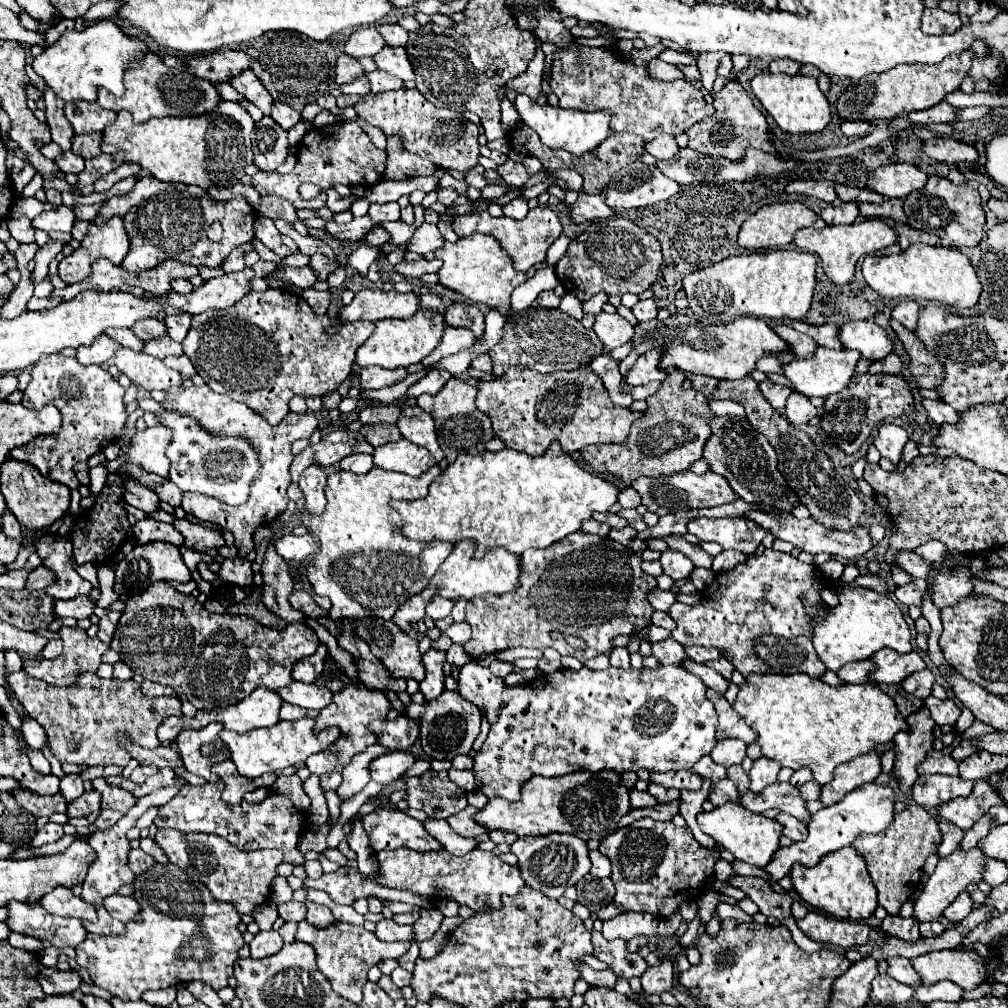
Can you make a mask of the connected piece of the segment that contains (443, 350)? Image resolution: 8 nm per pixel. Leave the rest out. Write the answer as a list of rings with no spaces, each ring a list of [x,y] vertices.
[[[446,326],[444,330],[444,336],[442,336],[442,344],[424,358],[424,366],[432,366],[436,362],[440,362],[442,358],[446,356],[452,356],[452,354],[458,354],[466,348],[470,348],[472,344],[476,342],[476,336],[474,332],[468,332],[466,328],[452,328],[452,326]]]

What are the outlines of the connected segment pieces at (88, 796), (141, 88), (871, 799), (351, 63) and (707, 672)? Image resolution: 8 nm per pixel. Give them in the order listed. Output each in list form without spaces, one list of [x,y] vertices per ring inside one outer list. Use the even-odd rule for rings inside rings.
[[[88,790],[80,798],[76,798],[74,802],[70,802],[66,814],[70,818],[86,818],[92,812],[100,810],[100,802],[102,802],[102,796],[96,790]]]
[[[148,52],[144,60],[132,64],[132,68],[124,72],[124,86],[126,94],[120,98],[104,88],[98,88],[98,104],[114,112],[128,110],[134,116],[134,124],[164,116],[198,116],[204,112],[212,112],[218,104],[218,92],[212,83],[191,74],[189,76],[186,70],[166,66],[154,52]]]
[[[868,782],[856,788],[854,792],[848,792],[844,800],[812,814],[812,820],[808,824],[808,838],[802,842],[794,842],[788,848],[780,848],[764,870],[770,874],[772,882],[780,882],[784,876],[790,874],[790,866],[796,862],[800,862],[802,866],[814,866],[822,856],[850,846],[858,834],[882,832],[894,820],[894,802],[896,802],[896,788],[890,784]]]
[[[342,54],[336,62],[336,84],[348,84],[358,76],[364,76],[364,68],[360,66],[360,62],[348,54]]]
[[[686,662],[684,664],[684,668],[688,670],[688,672],[692,672],[692,674],[696,674],[708,688],[712,688],[712,690],[716,690],[716,692],[720,692],[722,696],[726,694],[726,690],[728,690],[728,684],[730,684],[730,680],[726,680],[722,674],[718,674],[716,670],[712,670],[712,668],[708,668],[708,666],[704,666],[704,664],[696,664],[696,662]]]

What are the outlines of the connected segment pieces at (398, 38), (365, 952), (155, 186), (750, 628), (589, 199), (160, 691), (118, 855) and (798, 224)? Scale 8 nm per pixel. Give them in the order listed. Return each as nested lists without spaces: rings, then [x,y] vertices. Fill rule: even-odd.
[[[400,24],[378,26],[378,32],[384,36],[384,40],[386,40],[388,46],[406,46],[408,44],[410,32],[406,28],[402,28]]]
[[[306,920],[298,924],[296,940],[302,940],[306,944],[312,944],[318,956],[318,968],[324,972],[332,984],[332,988],[352,1002],[362,1000],[362,988],[368,982],[368,970],[378,964],[384,958],[400,958],[410,944],[408,942],[382,942],[374,932],[368,932],[362,926],[346,924],[346,922],[334,922],[328,928],[316,928],[310,926]]]
[[[140,178],[130,194],[110,198],[94,222],[104,224],[110,216],[122,216],[126,232],[132,238],[130,252],[122,262],[122,266],[130,272],[154,268],[168,258],[192,266],[220,268],[236,246],[254,238],[252,224],[256,220],[254,208],[244,198],[216,204],[202,188],[180,182],[160,182],[156,178]],[[216,220],[222,222],[224,236],[218,242],[210,242],[206,230]]]
[[[766,548],[758,556],[748,556],[736,568],[716,574],[712,584],[702,592],[698,606],[686,606],[676,602],[670,608],[670,616],[676,622],[672,638],[682,646],[716,646],[746,678],[748,674],[796,674],[804,672],[812,678],[822,678],[826,668],[812,648],[812,616],[828,612],[830,606],[820,598],[822,590],[828,590],[830,582],[824,580],[820,570],[812,564],[804,564],[786,552]]]
[[[580,192],[576,204],[572,206],[572,212],[570,212],[570,216],[576,224],[586,222],[586,220],[594,220],[594,218],[606,220],[612,214],[614,212],[612,212],[612,208],[608,208],[608,204],[604,200],[604,194],[590,196],[590,194],[584,194],[584,192]]]
[[[150,680],[142,682],[142,692],[146,696],[170,696],[170,694],[174,694],[174,690],[170,686],[162,686],[162,684],[156,684]]]
[[[172,786],[172,788],[166,788],[166,790],[154,790],[154,792],[150,792],[148,796],[144,796],[144,798],[140,798],[138,802],[136,802],[136,806],[128,812],[128,814],[124,814],[112,828],[108,828],[108,830],[98,830],[98,832],[94,832],[92,836],[90,836],[90,846],[94,848],[94,852],[96,852],[96,860],[92,862],[92,868],[88,870],[88,876],[86,876],[86,880],[84,880],[84,884],[82,884],[82,900],[84,902],[88,902],[88,904],[92,904],[92,906],[96,906],[96,904],[102,904],[104,902],[104,898],[108,898],[108,896],[112,896],[112,894],[118,894],[118,890],[122,888],[122,886],[128,886],[128,884],[132,884],[132,880],[134,880],[134,874],[132,874],[132,870],[128,868],[128,854],[130,854],[130,840],[126,838],[126,832],[136,824],[136,820],[150,808],[150,806],[160,806],[160,804],[166,804],[174,794],[178,794],[178,786]]]
[[[784,202],[784,204],[772,204],[772,206],[762,206],[756,210],[740,228],[738,234],[738,244],[746,250],[768,250],[768,248],[784,248],[794,240],[794,232],[804,226],[814,226],[814,228],[824,228],[826,222],[816,216],[810,208],[806,208],[800,202]]]

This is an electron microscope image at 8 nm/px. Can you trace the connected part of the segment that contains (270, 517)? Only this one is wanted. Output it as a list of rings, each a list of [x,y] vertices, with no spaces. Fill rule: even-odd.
[[[202,386],[202,388],[170,388],[168,390],[168,400],[164,402],[166,410],[178,412],[178,414],[188,414],[192,418],[196,418],[206,430],[214,432],[214,434],[238,434],[248,438],[256,452],[260,454],[260,462],[262,462],[262,470],[256,476],[256,480],[252,482],[252,490],[250,490],[250,498],[248,502],[244,502],[242,506],[228,506],[224,502],[218,502],[214,498],[208,498],[204,494],[194,494],[194,492],[184,492],[182,498],[182,508],[186,514],[194,516],[196,520],[202,522],[214,522],[220,528],[226,528],[234,534],[234,546],[238,548],[238,556],[246,556],[248,552],[254,550],[254,540],[252,534],[258,526],[266,524],[266,522],[274,522],[288,504],[288,496],[286,496],[286,488],[290,486],[290,464],[294,460],[290,448],[296,440],[300,438],[310,438],[316,428],[318,428],[318,418],[314,414],[294,414],[290,412],[282,424],[278,426],[270,426],[260,414],[252,412],[252,408],[248,408],[246,404],[240,404],[224,394],[216,394],[212,392],[212,388]]]

